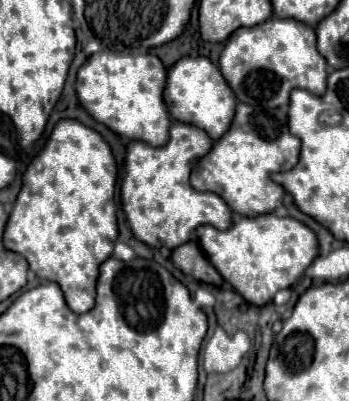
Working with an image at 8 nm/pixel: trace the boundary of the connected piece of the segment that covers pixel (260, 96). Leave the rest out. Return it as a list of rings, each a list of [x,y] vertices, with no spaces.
[[[269,19],[261,25],[235,31],[221,53],[219,67],[241,103],[259,107],[281,107],[289,105],[289,95],[293,89],[305,89],[313,95],[323,95],[323,91],[327,91],[327,61],[315,47],[315,29],[295,19]]]

